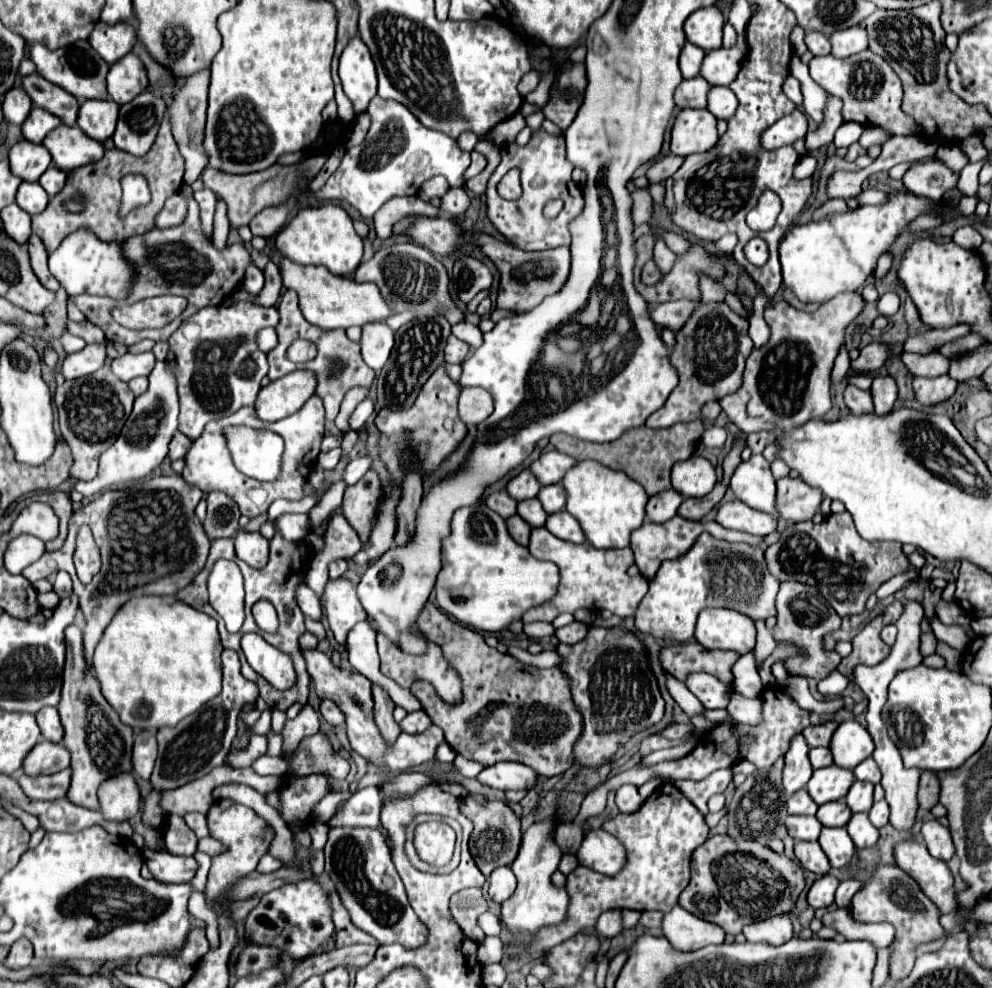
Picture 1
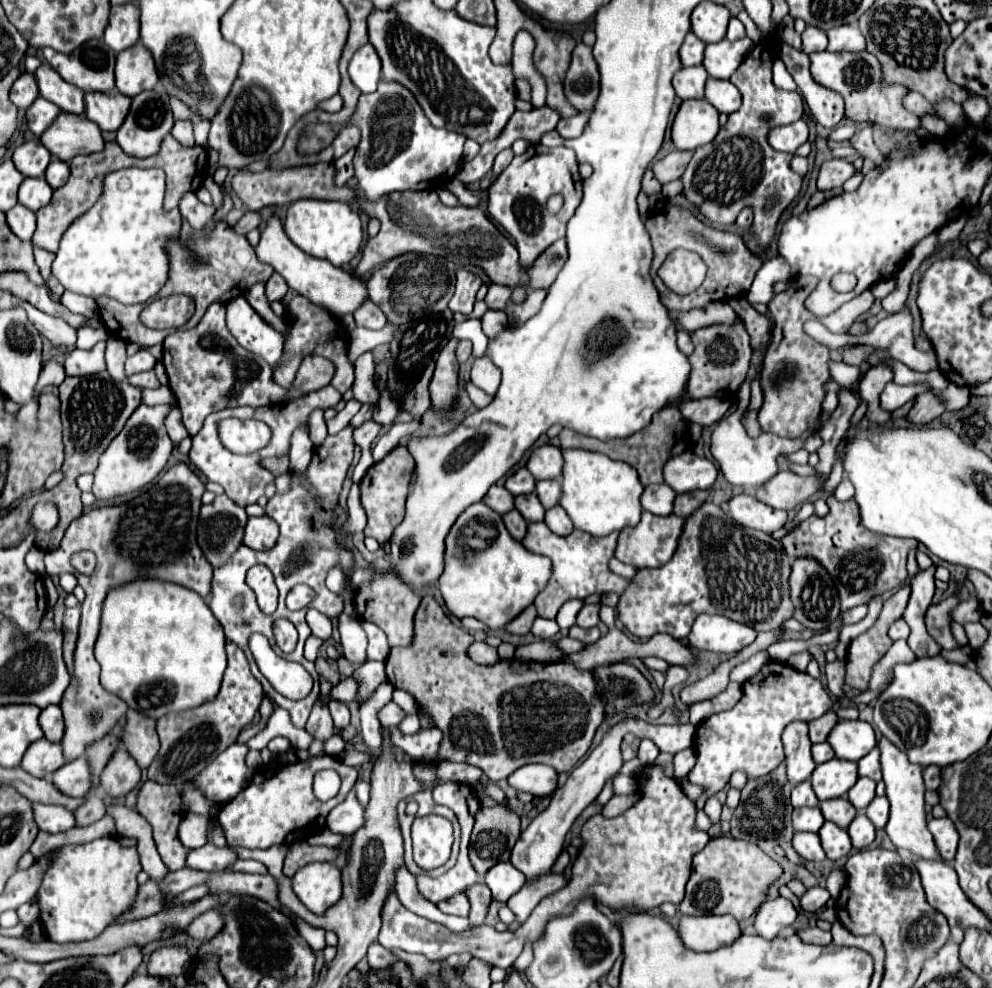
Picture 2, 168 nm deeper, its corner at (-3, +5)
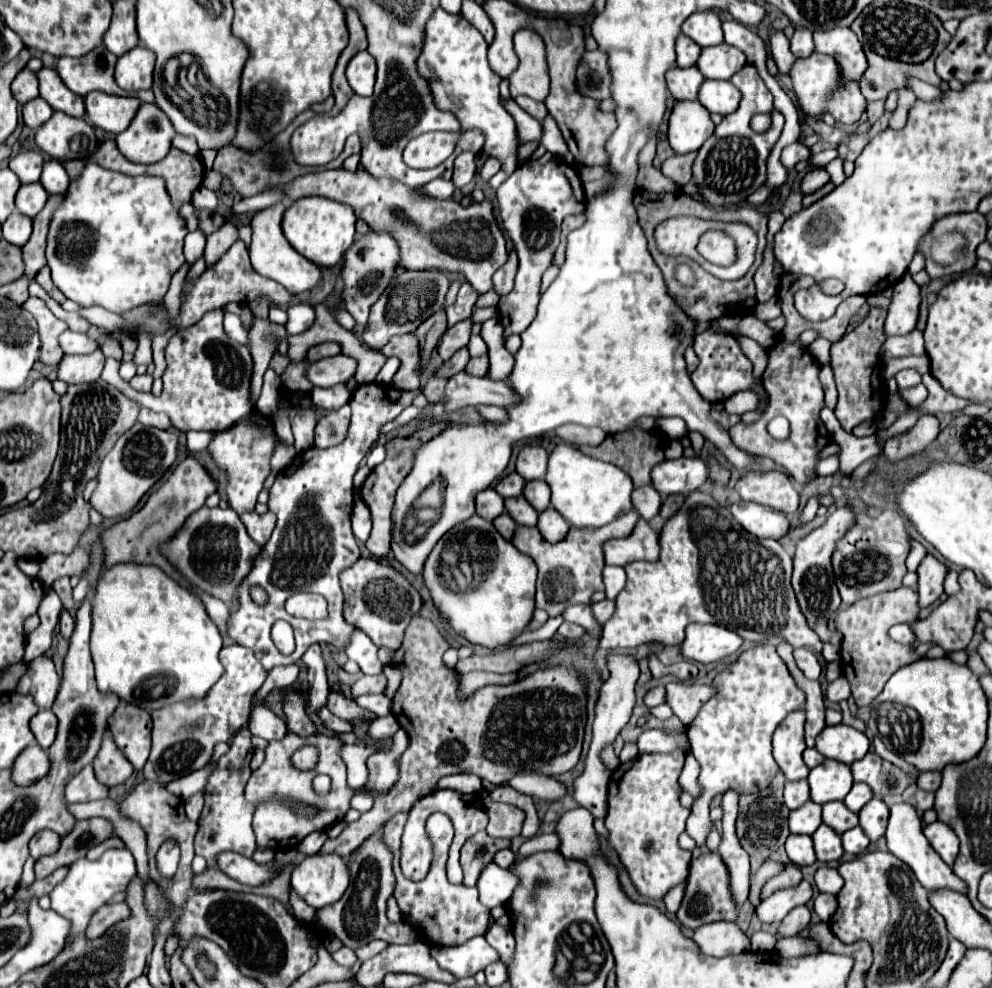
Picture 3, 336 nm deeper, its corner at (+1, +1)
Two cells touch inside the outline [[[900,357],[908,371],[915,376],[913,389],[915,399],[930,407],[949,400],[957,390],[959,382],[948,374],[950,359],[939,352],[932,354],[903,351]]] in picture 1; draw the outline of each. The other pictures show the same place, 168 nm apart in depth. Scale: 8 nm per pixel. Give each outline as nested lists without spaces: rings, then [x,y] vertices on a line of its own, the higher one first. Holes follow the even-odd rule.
[[[903,351],[900,357],[913,376],[934,377],[949,371],[950,359],[939,352],[928,353],[924,356],[920,353]]]
[[[948,373],[934,377],[915,376],[913,392],[919,403],[930,407],[949,400],[957,390],[957,386],[959,386],[959,382],[951,378]]]

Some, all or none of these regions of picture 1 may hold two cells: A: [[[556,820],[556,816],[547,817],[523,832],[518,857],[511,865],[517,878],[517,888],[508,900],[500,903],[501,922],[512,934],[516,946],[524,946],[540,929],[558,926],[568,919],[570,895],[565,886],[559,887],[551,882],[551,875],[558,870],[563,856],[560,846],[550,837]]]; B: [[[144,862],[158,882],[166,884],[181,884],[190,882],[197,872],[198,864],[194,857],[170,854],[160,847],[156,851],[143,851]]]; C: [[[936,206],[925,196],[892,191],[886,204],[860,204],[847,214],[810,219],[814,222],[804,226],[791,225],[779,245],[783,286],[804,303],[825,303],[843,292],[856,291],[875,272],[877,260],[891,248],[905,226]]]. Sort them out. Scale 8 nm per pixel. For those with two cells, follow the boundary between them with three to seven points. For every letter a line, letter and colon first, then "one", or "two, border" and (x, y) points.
A: one
B: one
C: one

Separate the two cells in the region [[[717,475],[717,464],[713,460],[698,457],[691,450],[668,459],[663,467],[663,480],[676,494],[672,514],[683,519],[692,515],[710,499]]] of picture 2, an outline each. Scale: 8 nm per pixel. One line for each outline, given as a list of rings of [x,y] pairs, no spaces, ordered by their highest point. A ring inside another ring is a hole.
[[[691,450],[668,459],[663,467],[663,480],[675,494],[711,490],[717,475],[717,464],[713,460],[698,457]]]
[[[711,490],[690,491],[690,493],[676,494],[672,514],[686,519],[696,511],[704,501],[710,499]]]

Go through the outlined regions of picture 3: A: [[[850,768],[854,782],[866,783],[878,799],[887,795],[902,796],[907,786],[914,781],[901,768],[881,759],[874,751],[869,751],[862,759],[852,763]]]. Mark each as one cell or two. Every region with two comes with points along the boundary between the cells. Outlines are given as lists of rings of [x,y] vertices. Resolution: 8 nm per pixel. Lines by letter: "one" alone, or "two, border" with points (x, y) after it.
A: one

